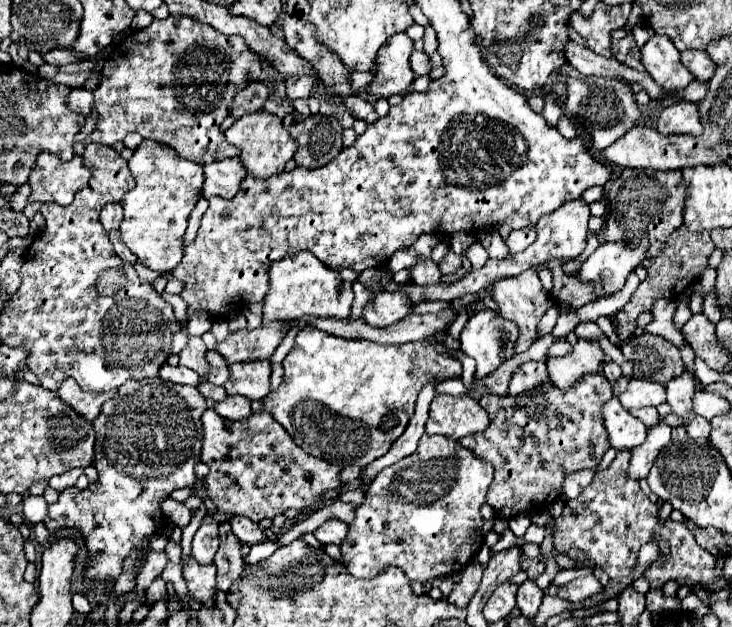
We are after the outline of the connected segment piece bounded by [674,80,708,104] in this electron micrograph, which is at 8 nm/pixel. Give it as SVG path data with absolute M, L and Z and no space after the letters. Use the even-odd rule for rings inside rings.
M694 80L694 82L688 84L686 92L674 92L674 98L678 98L678 100L688 100L688 102L698 104L698 102L702 100L702 96L706 96L706 88L708 88L708 86L706 86L704 82L698 84L698 80Z

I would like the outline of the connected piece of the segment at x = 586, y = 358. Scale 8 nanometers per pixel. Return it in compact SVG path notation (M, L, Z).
M578 338L578 342L572 346L572 352L568 356L550 358L546 364L554 386L558 386L560 390L568 390L580 380L580 376L598 370L602 360L604 360L604 352L596 342Z

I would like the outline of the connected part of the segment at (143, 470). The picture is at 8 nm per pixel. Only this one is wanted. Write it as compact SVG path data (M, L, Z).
M160 378L154 380L138 380L126 382L118 388L114 400L102 404L100 416L92 422L96 432L96 458L94 466L100 474L98 484L90 484L86 490L66 488L60 492L58 502L48 506L48 514L44 524L50 532L60 528L76 528L88 546L90 562L84 570L84 578L88 582L114 582L118 574L122 574L122 562L130 554L132 548L148 548L146 536L158 534L162 528L164 514L160 510L160 502L170 496L176 488L190 488L196 482L194 466L200 462L202 448L202 422L200 416L206 410L204 396L194 386L170 384Z

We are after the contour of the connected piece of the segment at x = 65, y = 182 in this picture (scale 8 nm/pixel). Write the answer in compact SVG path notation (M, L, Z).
M42 152L36 166L28 178L32 194L28 202L40 204L72 204L74 194L86 186L90 180L90 170L82 166L82 158L74 156L70 162L62 162L58 156Z

